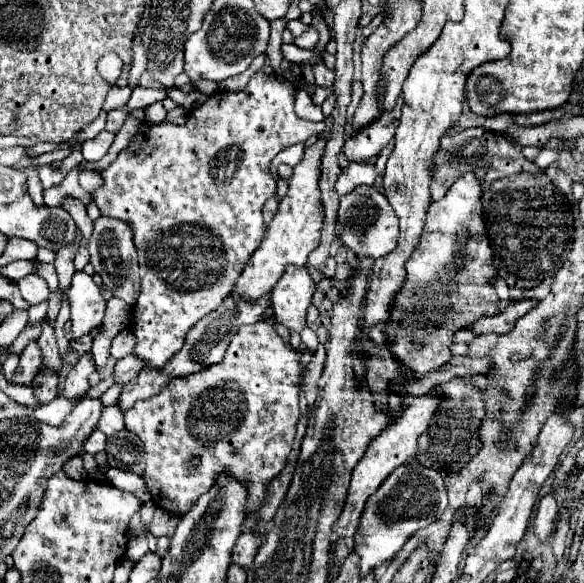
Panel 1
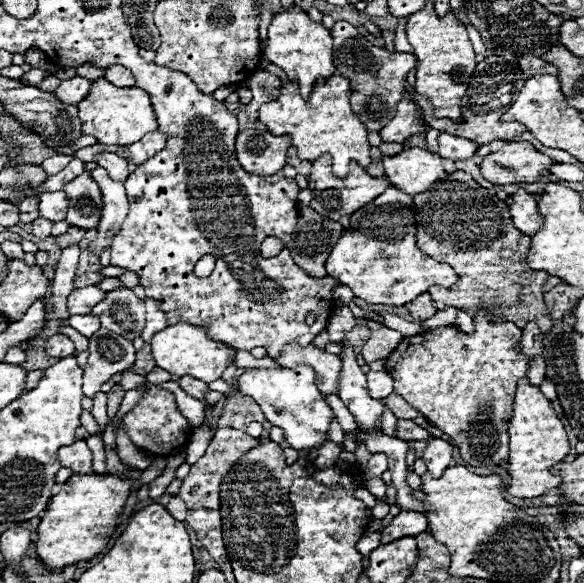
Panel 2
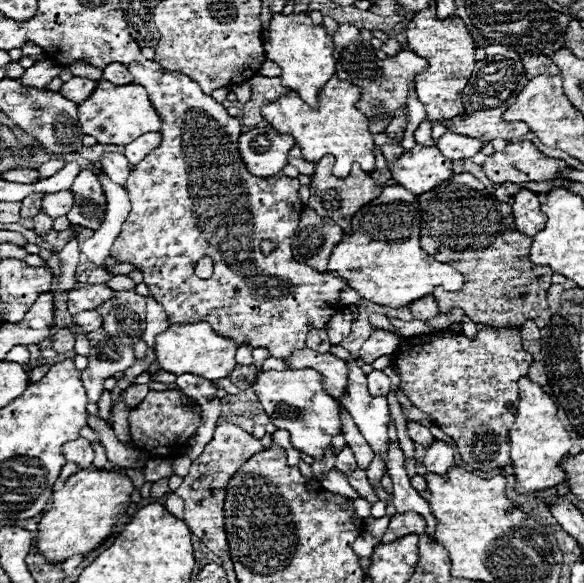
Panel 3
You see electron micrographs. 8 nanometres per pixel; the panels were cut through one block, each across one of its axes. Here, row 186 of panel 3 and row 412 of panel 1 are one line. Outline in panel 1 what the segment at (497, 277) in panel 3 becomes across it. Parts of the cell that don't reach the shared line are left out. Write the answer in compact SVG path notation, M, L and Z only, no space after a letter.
M452 378L450 382L440 384L434 390L434 394L440 396L442 402L438 404L438 410L434 412L428 424L428 430L418 438L416 460L434 470L460 472L466 466L466 462L470 462L470 458L476 456L478 450L482 448L478 430L486 416L484 394L474 384L464 382L462 378Z

